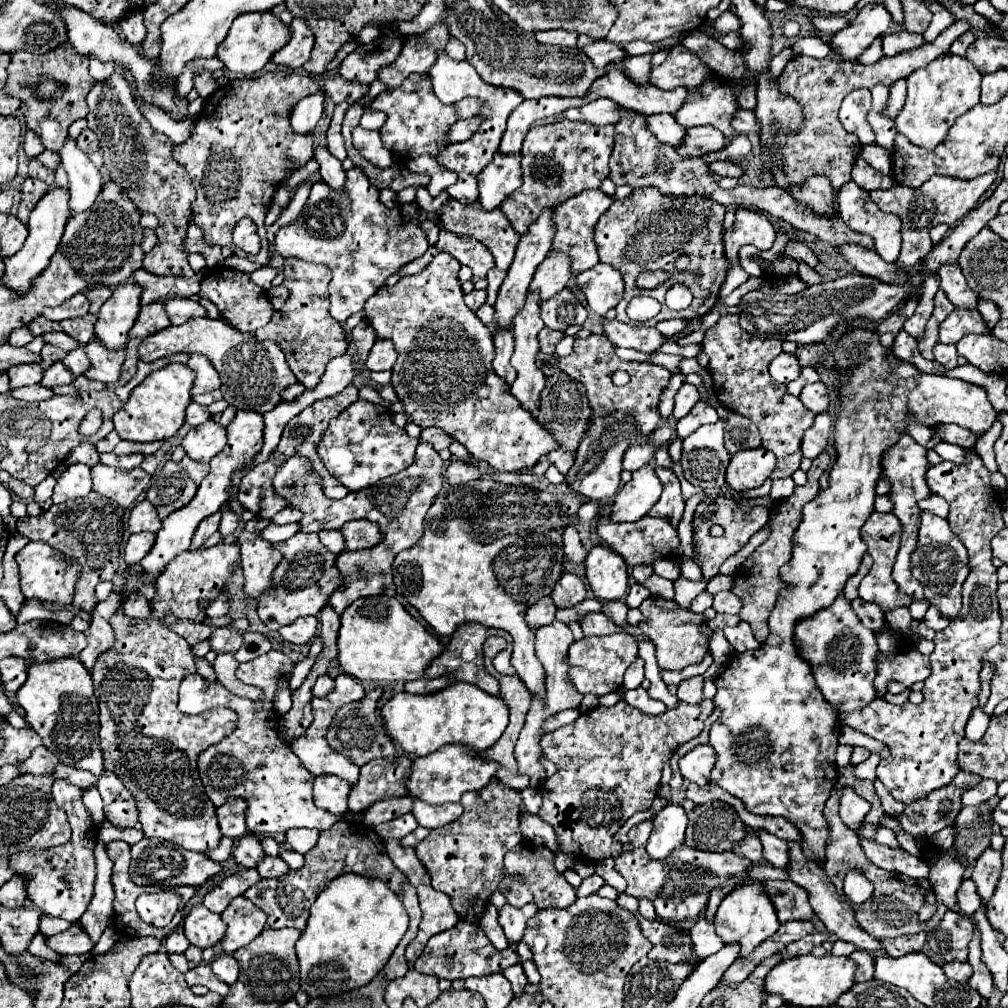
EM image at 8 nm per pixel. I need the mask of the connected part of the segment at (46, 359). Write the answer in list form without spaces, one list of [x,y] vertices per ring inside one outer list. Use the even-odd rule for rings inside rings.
[[[45,344],[43,350],[41,350],[41,368],[47,370],[53,362],[61,360],[63,356],[65,356],[65,352],[61,352],[59,348],[55,348],[55,346],[51,346],[51,344]]]

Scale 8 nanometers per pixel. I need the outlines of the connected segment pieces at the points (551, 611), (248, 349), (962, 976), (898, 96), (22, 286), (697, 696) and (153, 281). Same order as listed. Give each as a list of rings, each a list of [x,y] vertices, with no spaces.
[[[545,596],[535,606],[529,607],[525,616],[526,622],[532,625],[533,630],[536,630],[539,626],[543,626],[543,624],[553,622],[555,612],[557,612],[557,608],[555,608],[553,600],[549,596]]]
[[[193,318],[185,324],[169,326],[165,330],[159,330],[157,334],[149,334],[149,338],[139,344],[139,358],[143,362],[153,362],[173,352],[203,354],[215,366],[223,380],[223,398],[237,410],[253,410],[265,414],[281,402],[281,390],[287,390],[297,380],[285,362],[285,354],[275,342],[261,342],[253,334],[239,332],[223,320]]]
[[[949,962],[949,964],[943,966],[943,970],[945,970],[945,976],[949,980],[961,982],[961,984],[965,984],[973,974],[973,970],[971,970],[971,966],[967,962]]]
[[[897,80],[897,82],[889,88],[891,96],[889,96],[889,106],[887,106],[887,110],[885,110],[887,116],[895,118],[895,114],[899,114],[901,106],[903,106],[903,100],[905,100],[905,90],[907,90],[905,80]]]
[[[53,186],[49,188],[43,198],[37,202],[37,206],[31,210],[31,216],[29,216],[29,236],[23,244],[23,248],[5,258],[5,274],[3,274],[3,284],[9,286],[11,290],[15,290],[17,294],[25,294],[33,282],[33,278],[37,278],[47,266],[49,266],[49,260],[51,256],[55,254],[59,242],[61,242],[61,236],[63,236],[63,228],[65,228],[65,222],[69,218],[69,190],[67,188],[59,188],[59,186]]]
[[[703,676],[683,680],[677,690],[677,698],[687,704],[699,704],[703,700]]]
[[[141,270],[131,274],[131,282],[143,288],[141,304],[151,304],[165,298],[191,298],[199,294],[201,278],[195,274],[193,278],[177,278],[177,276],[155,276]]]

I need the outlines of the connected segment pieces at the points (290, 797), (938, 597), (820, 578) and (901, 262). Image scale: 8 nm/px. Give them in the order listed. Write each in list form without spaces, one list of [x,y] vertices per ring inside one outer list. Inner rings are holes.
[[[271,650],[257,656],[255,660],[239,664],[239,674],[247,676],[245,682],[261,686],[265,696],[259,702],[237,698],[219,682],[209,682],[201,674],[189,674],[183,678],[179,688],[179,710],[185,714],[201,714],[207,708],[231,708],[237,712],[237,728],[221,742],[213,744],[199,754],[197,768],[209,800],[219,808],[227,798],[245,798],[247,802],[247,824],[249,830],[259,834],[283,834],[289,828],[317,828],[327,830],[341,816],[321,810],[313,802],[313,774],[301,766],[299,758],[285,746],[277,734],[279,714],[273,706],[273,698],[281,682],[289,684],[293,662],[283,652]]]
[[[929,510],[921,512],[921,526],[917,538],[917,550],[911,554],[911,574],[925,586],[925,598],[939,608],[941,616],[957,618],[961,610],[961,584],[969,574],[967,550],[963,542],[951,532],[945,518],[931,514]]]
[[[853,328],[847,336],[843,336],[837,344],[831,344],[831,356],[835,358],[837,370],[853,370],[845,382],[837,380],[835,390],[841,398],[839,416],[835,422],[835,446],[837,446],[837,462],[829,474],[829,488],[819,492],[819,496],[803,508],[803,520],[795,534],[795,548],[791,560],[781,568],[781,578],[789,584],[787,590],[779,594],[779,600],[769,616],[769,638],[767,642],[751,652],[737,654],[731,664],[715,678],[717,694],[713,698],[715,706],[723,710],[721,718],[711,726],[709,744],[717,754],[717,762],[711,770],[711,782],[737,796],[745,810],[761,816],[783,816],[793,822],[803,834],[803,854],[811,860],[825,858],[827,844],[827,822],[823,818],[823,806],[829,798],[831,788],[837,780],[835,766],[835,748],[837,748],[837,710],[825,702],[821,690],[815,684],[811,668],[805,660],[797,656],[793,650],[793,628],[799,618],[815,614],[821,608],[833,604],[837,594],[843,590],[847,578],[857,572],[863,554],[867,552],[865,542],[859,532],[863,522],[873,512],[875,500],[875,484],[881,478],[881,454],[891,448],[901,432],[905,430],[905,416],[911,408],[913,416],[933,428],[937,424],[959,424],[963,428],[973,430],[975,434],[983,434],[991,428],[997,418],[997,410],[989,402],[989,396],[981,386],[973,386],[969,382],[961,382],[949,378],[945,374],[921,374],[911,364],[899,362],[893,354],[889,354],[877,340],[873,330]],[[741,756],[751,756],[753,762],[743,762]]]
[[[989,172],[981,178],[973,180],[957,180],[949,176],[931,176],[921,188],[909,188],[909,186],[895,186],[891,190],[873,190],[871,200],[883,210],[883,212],[893,212],[895,216],[901,218],[901,234],[903,234],[903,246],[901,254],[897,258],[897,268],[907,270],[915,264],[919,264],[925,254],[931,250],[933,242],[929,238],[929,230],[937,224],[949,224],[953,226],[957,220],[965,218],[967,212],[971,212],[977,204],[977,200],[985,194],[985,190],[993,184],[995,172]]]

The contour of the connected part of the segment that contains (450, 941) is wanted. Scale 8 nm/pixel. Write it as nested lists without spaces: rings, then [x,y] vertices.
[[[459,920],[451,930],[439,932],[437,936],[433,936],[427,942],[423,954],[415,960],[415,970],[423,972],[423,974],[433,974],[433,976],[445,978],[445,980],[457,980],[457,978],[465,980],[469,976],[487,976],[487,974],[503,972],[505,968],[509,968],[517,962],[519,962],[519,956],[513,946],[509,946],[505,950],[497,950],[477,924]]]

